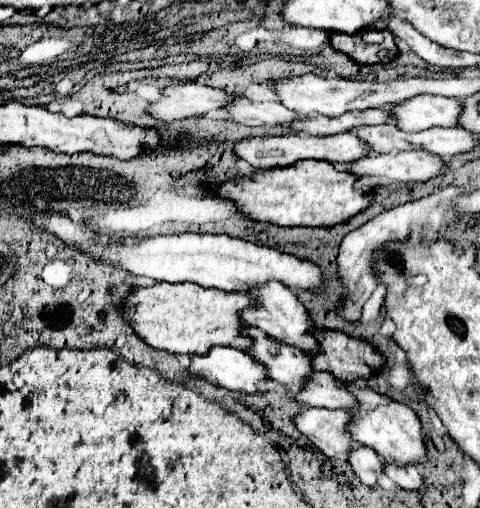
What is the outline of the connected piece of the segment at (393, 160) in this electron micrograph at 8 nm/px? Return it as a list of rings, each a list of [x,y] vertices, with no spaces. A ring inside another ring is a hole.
[[[405,151],[391,155],[365,155],[345,167],[355,177],[387,177],[391,181],[427,181],[441,175],[447,165],[441,157],[423,151]]]

